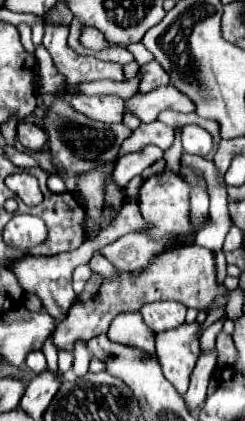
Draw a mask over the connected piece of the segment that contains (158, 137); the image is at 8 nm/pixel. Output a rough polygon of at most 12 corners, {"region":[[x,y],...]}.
{"region":[[160,121],[142,123],[122,143],[120,155],[146,145],[168,149],[174,129]]}

